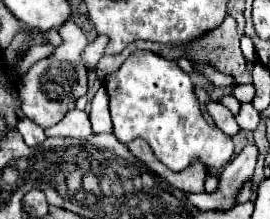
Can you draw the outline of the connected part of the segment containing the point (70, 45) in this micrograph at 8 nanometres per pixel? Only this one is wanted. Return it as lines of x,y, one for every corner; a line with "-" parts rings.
67,20
59,28
59,34
63,36
63,44
55,50
53,58
33,64
25,76
25,82
21,82
19,86
25,116
41,128
51,128
57,122
61,122
63,116
75,108
77,98
87,92
87,70
79,58
81,50
87,44
87,38
73,20

